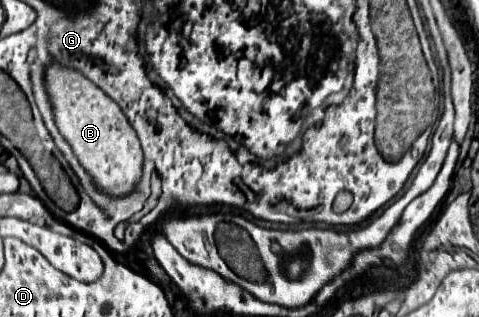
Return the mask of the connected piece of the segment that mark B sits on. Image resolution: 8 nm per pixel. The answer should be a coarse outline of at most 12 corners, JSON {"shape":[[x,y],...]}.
{"shape":[[45,66],[55,124],[91,182],[135,190],[143,150],[101,88]]}

